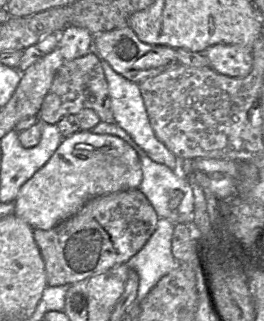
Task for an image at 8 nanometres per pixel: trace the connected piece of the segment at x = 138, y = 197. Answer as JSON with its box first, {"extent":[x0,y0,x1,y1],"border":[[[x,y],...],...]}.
{"extent":[34,188,158,285],"border":[[[137,188],[93,198],[78,213],[52,229],[34,229],[34,239],[45,264],[47,285],[71,285],[126,263],[146,244],[158,219],[147,197]]]}

